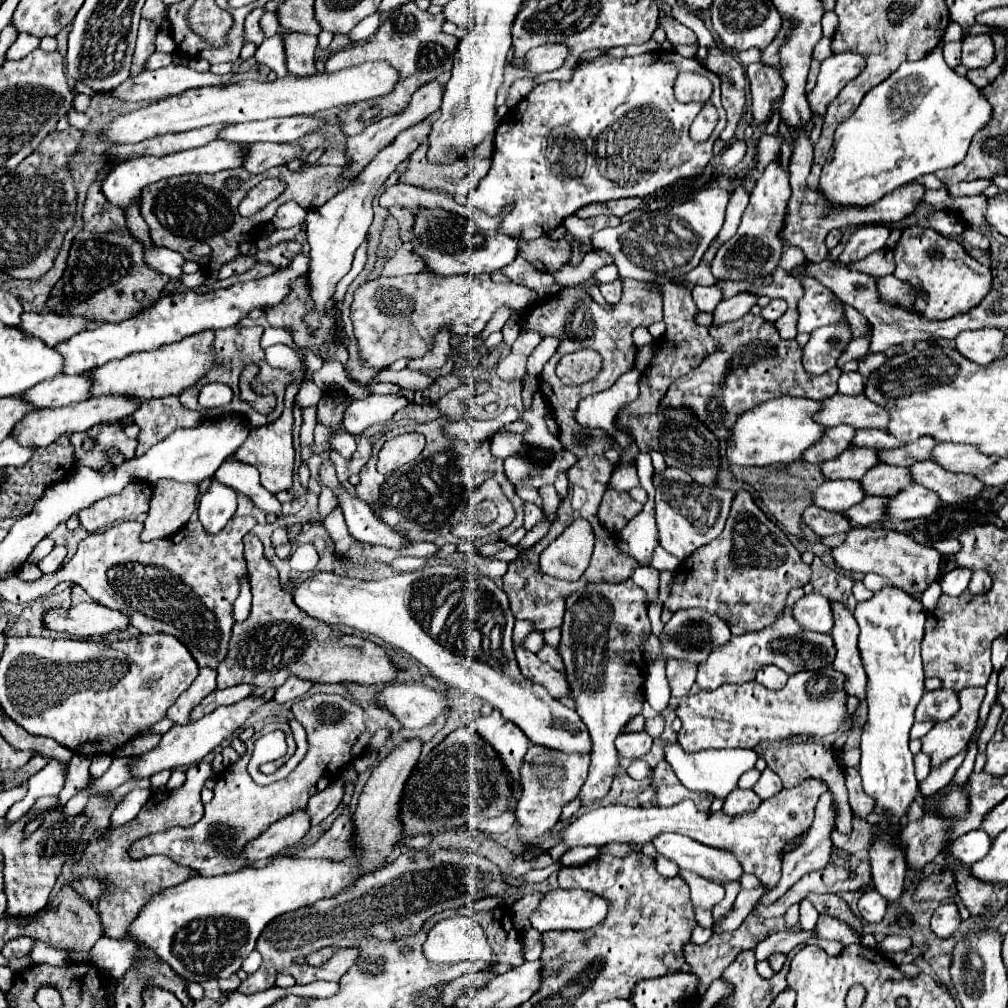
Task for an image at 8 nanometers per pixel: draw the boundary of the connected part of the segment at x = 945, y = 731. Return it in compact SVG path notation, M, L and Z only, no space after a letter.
M964 688L958 692L960 710L946 722L938 722L924 738L922 752L931 758L931 769L958 754L966 748L970 736L978 724L978 710L986 690L984 688Z

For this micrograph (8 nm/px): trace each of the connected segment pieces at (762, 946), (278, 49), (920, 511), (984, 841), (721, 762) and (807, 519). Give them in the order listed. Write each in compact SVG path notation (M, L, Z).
M776 932L772 934L770 938L762 940L758 946L756 946L756 960L766 960L770 954L774 952L792 952L796 946L804 946L804 944L810 944L812 938L816 934L814 932L798 932L798 934L792 934L792 932Z
M278 32L272 38L266 38L258 46L258 50L254 54L254 60L268 66L270 70L274 70L278 78L284 78L284 74L288 72L286 50L284 50L284 32Z
M910 484L900 494L894 494L886 502L886 516L894 520L912 520L930 516L940 510L940 500L932 490L926 490L920 484Z
M972 830L970 834L956 838L948 846L948 852L950 852L952 860L972 866L974 862L978 862L980 858L984 858L988 854L990 846L992 846L992 838L988 838L988 834L984 830Z
M668 742L664 746L664 760L672 766L674 774L678 780L694 792L708 792L716 798L726 798L734 788L738 778L746 772L752 770L758 756L754 750L744 750L744 748L730 748L730 750L702 750L696 754L686 754L678 742Z
M808 506L802 514L802 522L814 530L816 536L826 538L838 532L846 532L850 530L850 522L848 518L844 518L840 512L828 512L828 510L820 510L816 506Z

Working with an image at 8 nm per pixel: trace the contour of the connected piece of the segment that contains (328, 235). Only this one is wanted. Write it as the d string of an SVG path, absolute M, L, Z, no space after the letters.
M424 118L416 126L410 126L408 130L402 130L396 136L396 142L390 142L384 150L380 150L372 162L362 170L362 174L344 190L340 190L336 196L332 196L324 206L310 210L306 216L306 228L308 228L308 242L310 242L310 290L312 290L312 300L316 308L312 314L306 316L306 322L312 330L320 326L320 314L324 312L328 300L334 296L336 284L348 274L354 250L364 242L366 232L372 224L372 200L380 194L380 188L388 180L390 174L396 172L398 164L410 158L410 154L428 140L432 132L432 120Z

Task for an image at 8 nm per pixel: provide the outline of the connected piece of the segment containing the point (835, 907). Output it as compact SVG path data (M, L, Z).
M810 894L808 900L812 902L812 906L820 912L820 914L830 914L834 918L840 918L842 922L846 922L858 934L862 934L862 921L857 918L850 907L842 898L838 898L836 894L828 894L828 896L818 896L818 894Z

